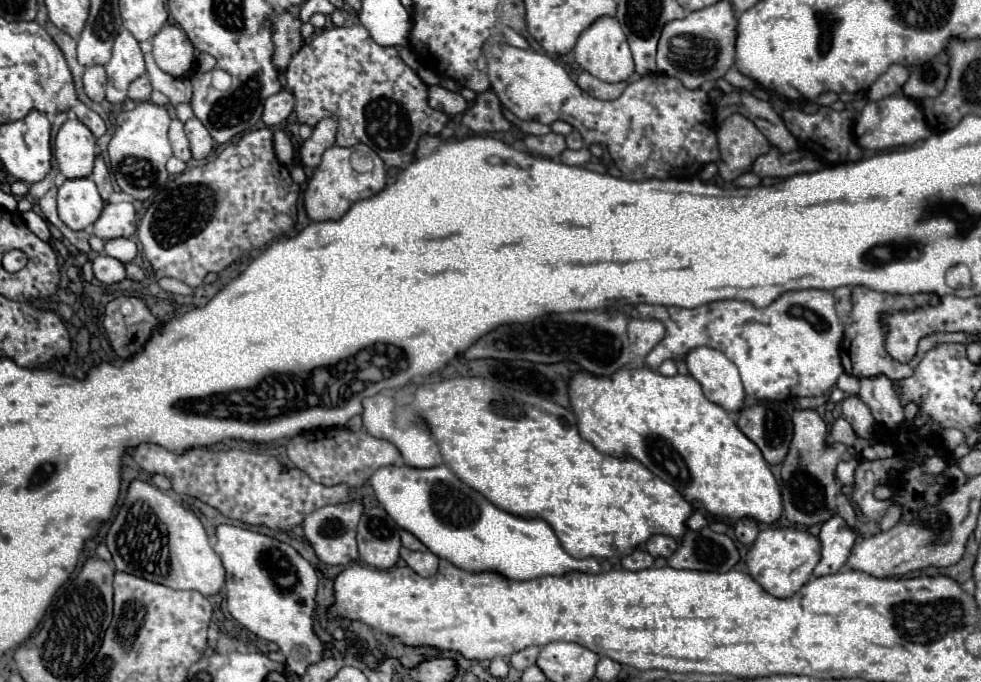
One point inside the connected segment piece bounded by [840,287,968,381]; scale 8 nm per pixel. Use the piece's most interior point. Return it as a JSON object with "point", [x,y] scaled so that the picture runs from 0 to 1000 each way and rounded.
{"point":[880,519]}

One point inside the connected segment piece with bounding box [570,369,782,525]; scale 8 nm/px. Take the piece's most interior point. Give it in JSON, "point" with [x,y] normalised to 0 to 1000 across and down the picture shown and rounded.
{"point":[679,620]}

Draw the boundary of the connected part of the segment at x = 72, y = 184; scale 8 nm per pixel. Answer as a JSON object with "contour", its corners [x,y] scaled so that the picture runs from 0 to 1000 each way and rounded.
{"contour":[[[92,260],[67,262],[59,274],[59,312],[71,336],[88,336],[102,318],[106,295]]]}

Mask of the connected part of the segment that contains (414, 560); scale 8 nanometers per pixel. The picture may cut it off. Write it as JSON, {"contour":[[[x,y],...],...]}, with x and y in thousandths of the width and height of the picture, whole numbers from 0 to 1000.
{"contour":[[[408,805],[408,817],[414,823],[416,831],[420,831],[426,843],[438,846],[446,834],[446,817],[438,808],[428,811],[428,808],[418,808],[418,805]]]}

